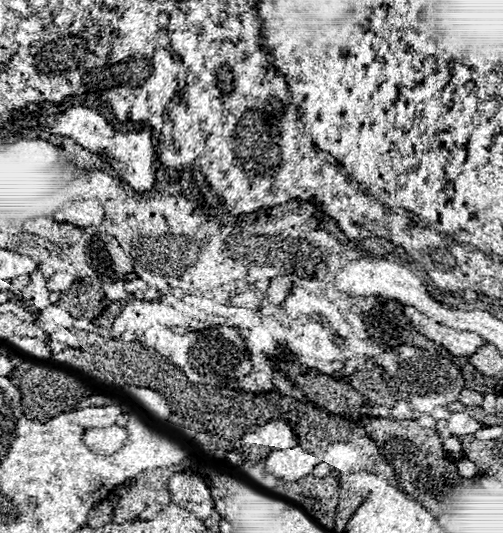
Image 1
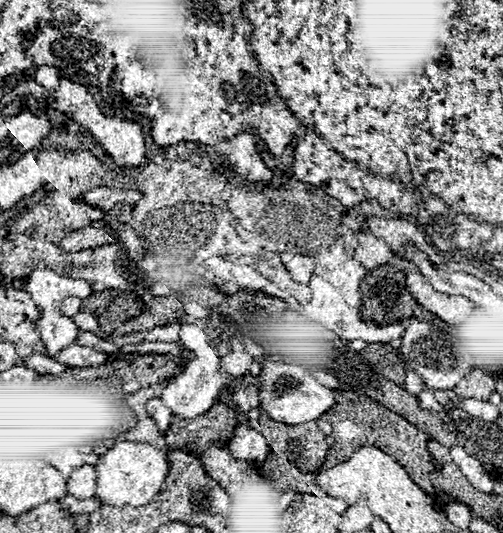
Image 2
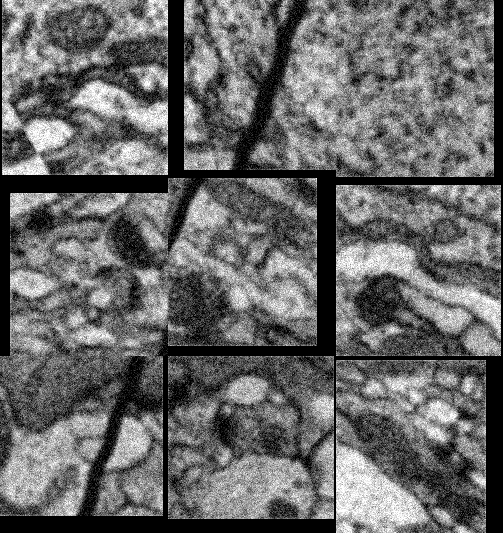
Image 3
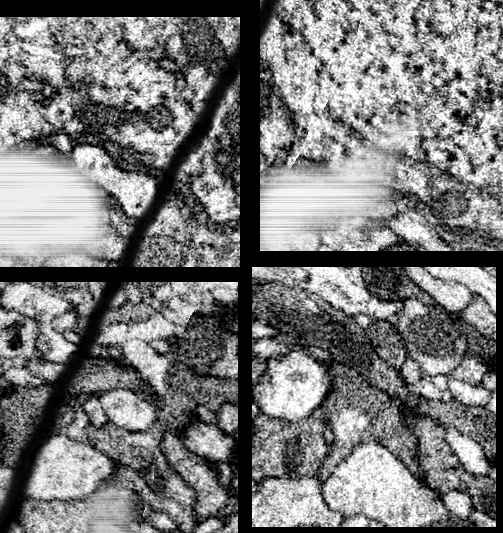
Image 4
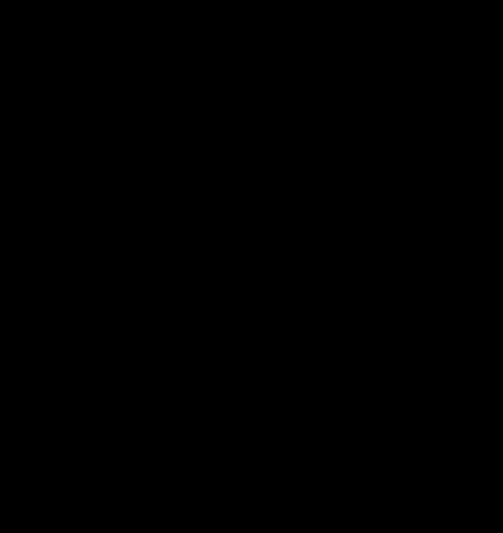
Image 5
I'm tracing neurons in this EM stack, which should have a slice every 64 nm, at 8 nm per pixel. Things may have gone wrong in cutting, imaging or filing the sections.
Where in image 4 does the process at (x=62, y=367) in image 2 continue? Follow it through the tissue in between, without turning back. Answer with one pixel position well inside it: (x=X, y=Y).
(x=19, y=376)

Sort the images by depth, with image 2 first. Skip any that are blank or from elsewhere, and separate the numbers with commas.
2, 4, 1, 3

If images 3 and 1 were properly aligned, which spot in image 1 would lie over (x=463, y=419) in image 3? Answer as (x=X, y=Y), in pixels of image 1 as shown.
(x=480, y=430)

